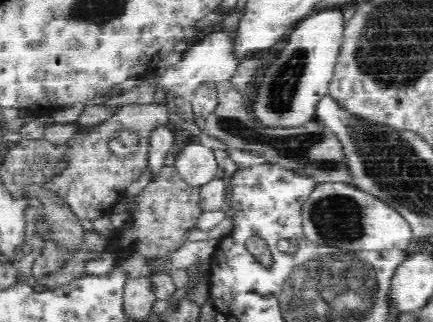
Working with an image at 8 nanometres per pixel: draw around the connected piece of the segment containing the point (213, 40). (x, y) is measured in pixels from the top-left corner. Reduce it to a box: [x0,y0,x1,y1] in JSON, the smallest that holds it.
[158,26,240,96]

